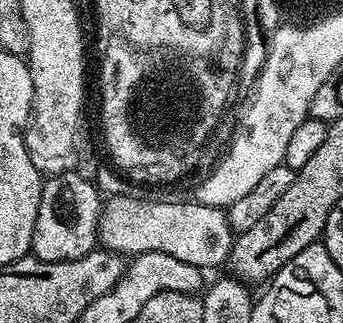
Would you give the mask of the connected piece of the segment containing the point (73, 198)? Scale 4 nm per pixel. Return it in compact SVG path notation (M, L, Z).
M78 171L55 173L43 180L40 211L30 244L30 253L41 261L75 261L87 257L99 244L98 216L104 201L98 198L97 187L81 175Z

